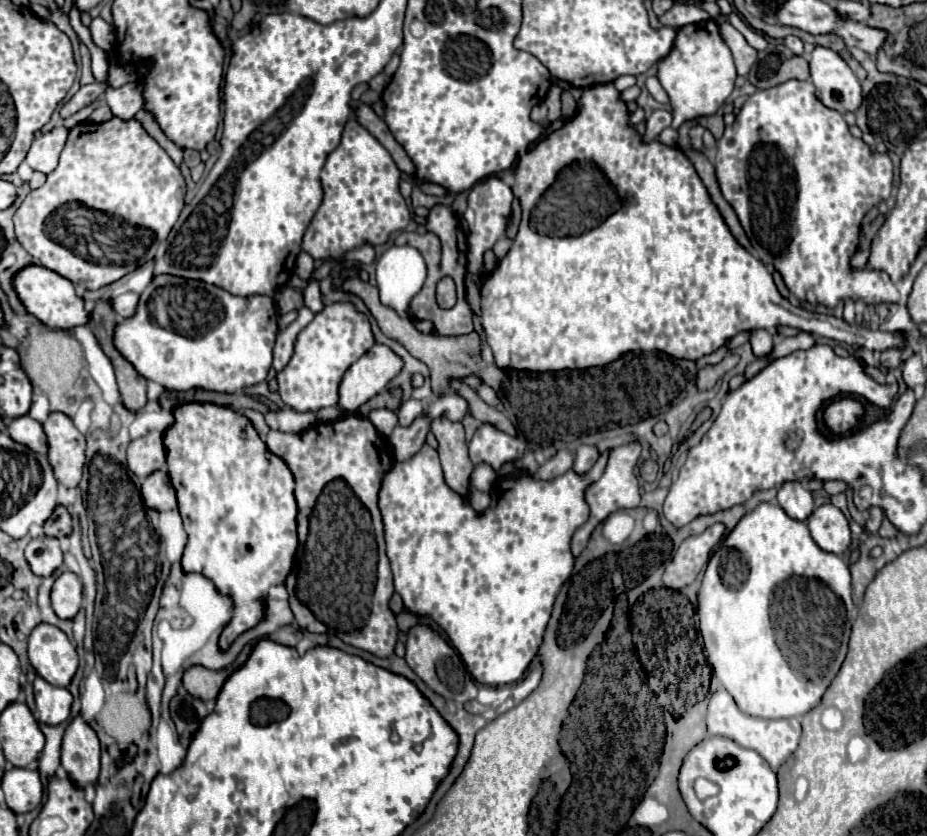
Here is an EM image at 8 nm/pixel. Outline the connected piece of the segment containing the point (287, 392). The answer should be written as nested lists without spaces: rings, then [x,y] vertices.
[[[351,303],[327,305],[299,333],[289,365],[277,373],[279,395],[295,411],[319,411],[337,405],[337,389],[343,373],[375,345],[369,321]]]

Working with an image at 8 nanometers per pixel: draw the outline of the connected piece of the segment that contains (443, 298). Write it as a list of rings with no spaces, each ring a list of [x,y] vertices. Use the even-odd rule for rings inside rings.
[[[443,277],[437,283],[437,303],[441,309],[449,309],[455,305],[455,283],[451,277]]]

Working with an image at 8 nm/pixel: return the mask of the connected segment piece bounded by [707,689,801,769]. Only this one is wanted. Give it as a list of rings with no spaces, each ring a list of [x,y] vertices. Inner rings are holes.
[[[717,689],[709,699],[707,729],[709,729],[709,735],[729,737],[739,745],[757,751],[771,765],[771,769],[779,769],[779,765],[797,749],[797,743],[801,737],[799,719],[761,719],[761,717],[745,715],[743,711],[739,711],[733,697],[725,689]]]

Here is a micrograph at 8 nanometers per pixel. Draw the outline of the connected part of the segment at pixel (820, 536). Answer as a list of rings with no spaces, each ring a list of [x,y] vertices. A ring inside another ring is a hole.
[[[831,503],[815,507],[807,519],[807,527],[811,531],[813,541],[829,553],[841,555],[851,545],[849,521],[841,513],[841,509]]]

